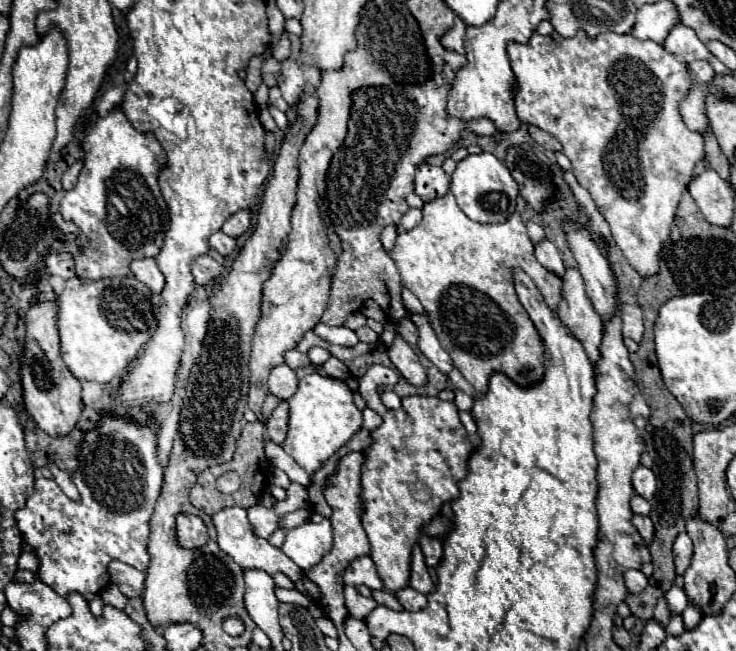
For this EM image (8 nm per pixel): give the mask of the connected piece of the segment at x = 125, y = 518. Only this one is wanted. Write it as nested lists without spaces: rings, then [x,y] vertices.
[[[102,413],[98,425],[84,433],[80,441],[78,469],[70,475],[72,483],[80,491],[80,501],[68,499],[56,483],[36,483],[34,495],[22,509],[14,511],[22,541],[32,547],[32,553],[40,561],[36,579],[52,587],[60,597],[68,597],[76,591],[86,601],[92,601],[110,581],[106,565],[112,559],[130,563],[138,571],[148,569],[150,559],[146,553],[146,543],[150,533],[150,517],[154,513],[154,503],[162,487],[162,463],[158,457],[156,425],[152,419],[154,413],[148,415],[148,421],[138,421],[128,415]]]

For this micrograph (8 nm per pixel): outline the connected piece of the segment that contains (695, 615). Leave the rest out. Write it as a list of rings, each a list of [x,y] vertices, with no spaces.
[[[688,603],[688,607],[684,609],[682,617],[684,617],[684,627],[690,629],[690,627],[694,627],[694,623],[698,623],[698,619],[702,617],[702,611],[700,611],[698,605],[690,605]]]

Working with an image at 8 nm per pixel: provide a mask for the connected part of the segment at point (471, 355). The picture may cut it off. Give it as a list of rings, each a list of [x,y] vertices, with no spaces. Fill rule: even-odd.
[[[446,193],[444,197],[432,199],[424,203],[424,217],[422,221],[408,233],[398,235],[394,249],[390,251],[390,257],[394,259],[402,283],[420,299],[424,311],[428,313],[428,319],[438,335],[442,339],[442,347],[450,351],[450,357],[454,365],[460,369],[460,373],[474,385],[478,393],[486,391],[486,383],[490,373],[502,371],[510,375],[518,385],[530,385],[538,383],[542,379],[542,341],[538,339],[538,333],[534,331],[534,325],[530,323],[530,317],[522,309],[514,285],[512,285],[512,267],[522,267],[538,285],[542,291],[548,307],[558,307],[558,277],[550,271],[546,271],[536,259],[530,245],[530,237],[526,233],[526,227],[522,223],[522,213],[526,208],[526,201],[521,195],[517,197],[517,205],[514,213],[499,224],[482,224],[470,221],[460,207],[454,201],[452,193]]]

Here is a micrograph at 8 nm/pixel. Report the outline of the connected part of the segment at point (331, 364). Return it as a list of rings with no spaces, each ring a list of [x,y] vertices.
[[[330,357],[330,359],[322,365],[322,369],[324,369],[330,377],[340,377],[340,379],[346,379],[346,375],[350,373],[348,367],[346,367],[346,363],[340,361],[340,359],[336,359],[336,357]]]

